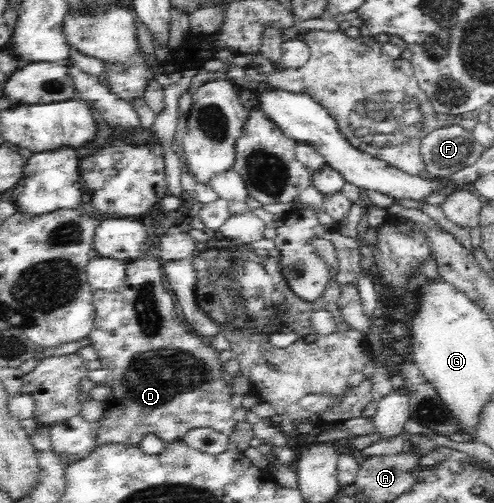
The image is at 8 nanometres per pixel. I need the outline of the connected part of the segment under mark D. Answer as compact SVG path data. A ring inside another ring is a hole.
M151 233L151 235L147 235L145 249L143 249L137 257L133 257L133 259L125 259L125 261L123 261L123 264L125 264L125 279L123 279L123 283L121 283L117 289L113 289L113 291L109 292L92 292L94 323L93 331L91 331L90 335L87 335L87 338L89 339L89 342L91 342L89 343L89 346L93 347L93 349L97 351L97 359L101 362L101 369L105 369L105 371L107 371L107 379L105 383L109 386L109 389L111 389L113 398L111 399L111 403L108 403L107 413L99 421L99 429L97 431L97 437L95 437L93 447L91 447L91 449L87 449L87 451L83 451L83 453L65 453L65 455L57 455L64 467L72 466L73 464L86 460L97 448L100 448L101 446L109 444L139 446L143 441L143 438L147 437L149 434L159 437L163 443L167 443L167 446L171 446L177 442L181 442L187 432L198 428L210 428L228 436L230 436L235 430L236 422L233 420L235 410L231 406L231 399L233 397L233 393L231 393L232 385L226 374L226 370L224 369L224 362L219 359L219 353L213 347L209 347L203 339L195 337L193 332L189 331L189 329L185 327L185 324L181 322L181 318L177 315L176 303L173 301L173 296L171 293L168 293L168 290L165 289L165 285L163 284L162 267L164 261L162 259L162 254L160 253L159 235L161 235L161 233Z

